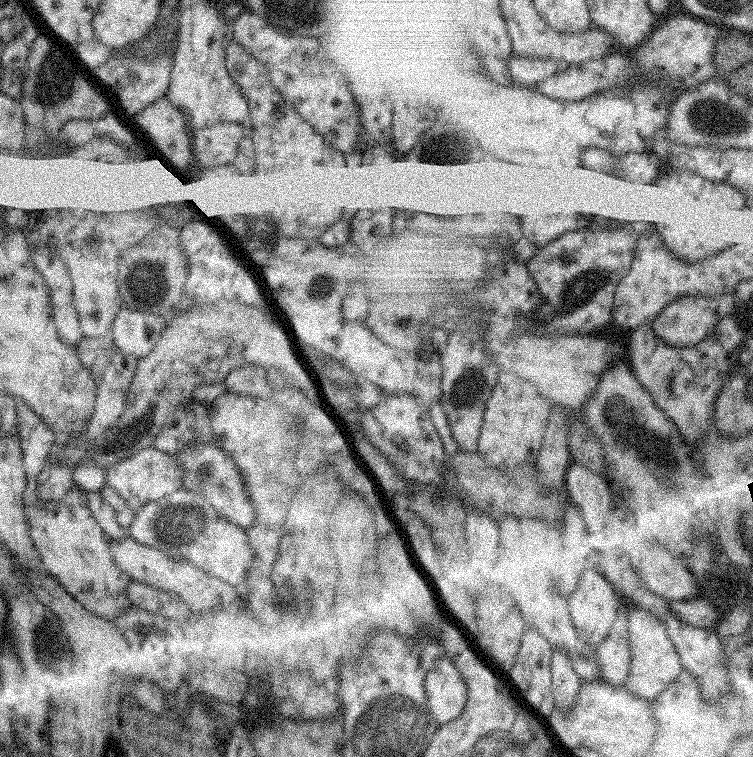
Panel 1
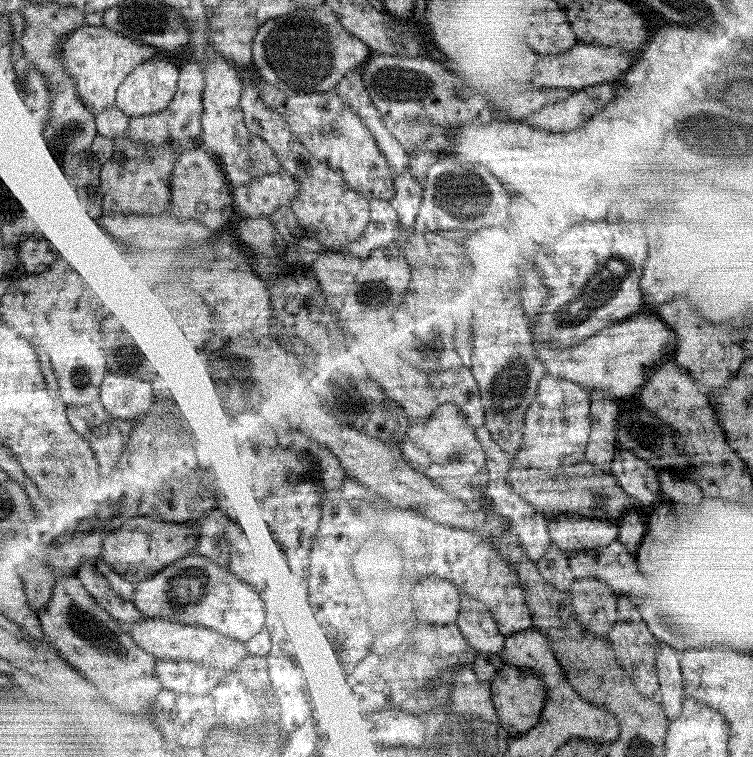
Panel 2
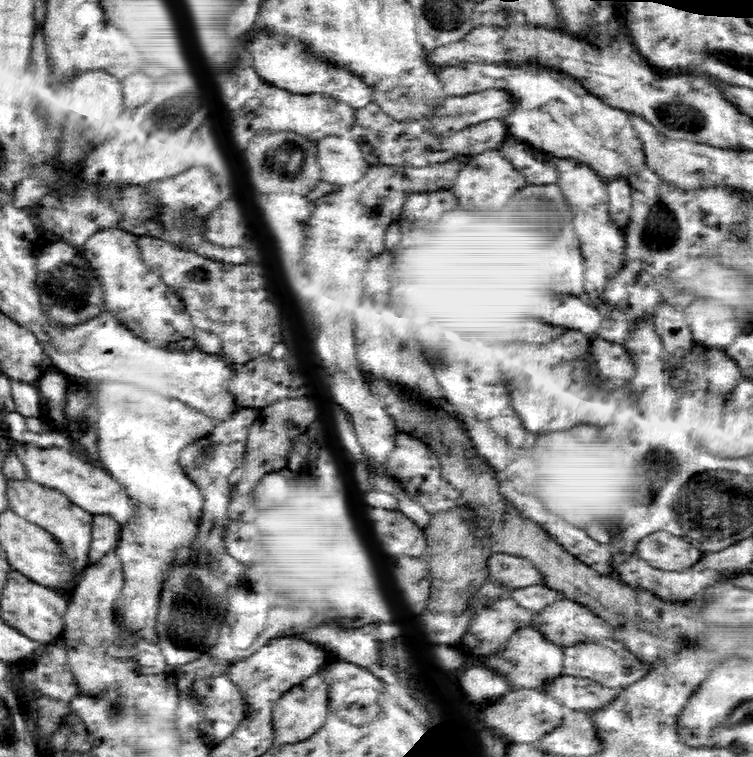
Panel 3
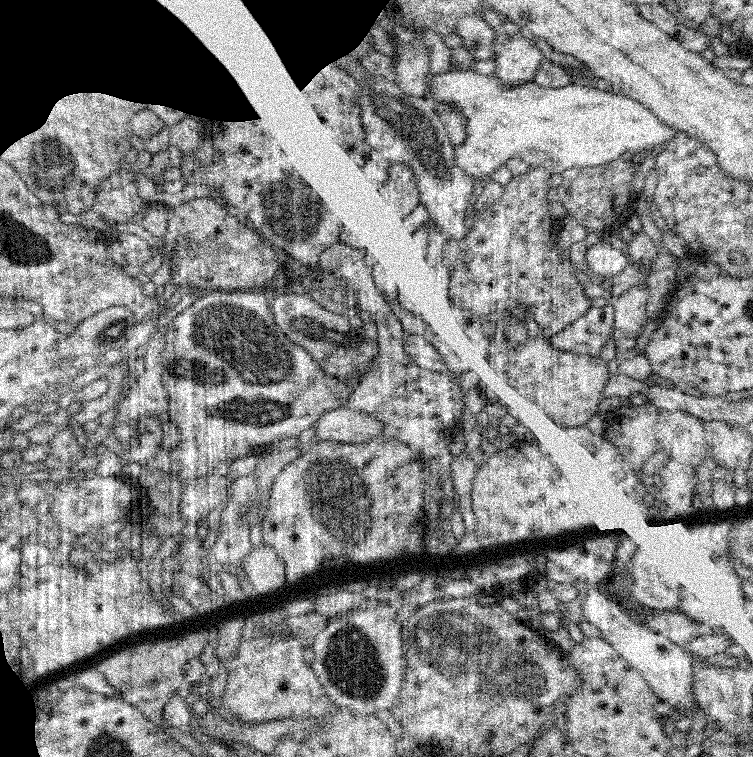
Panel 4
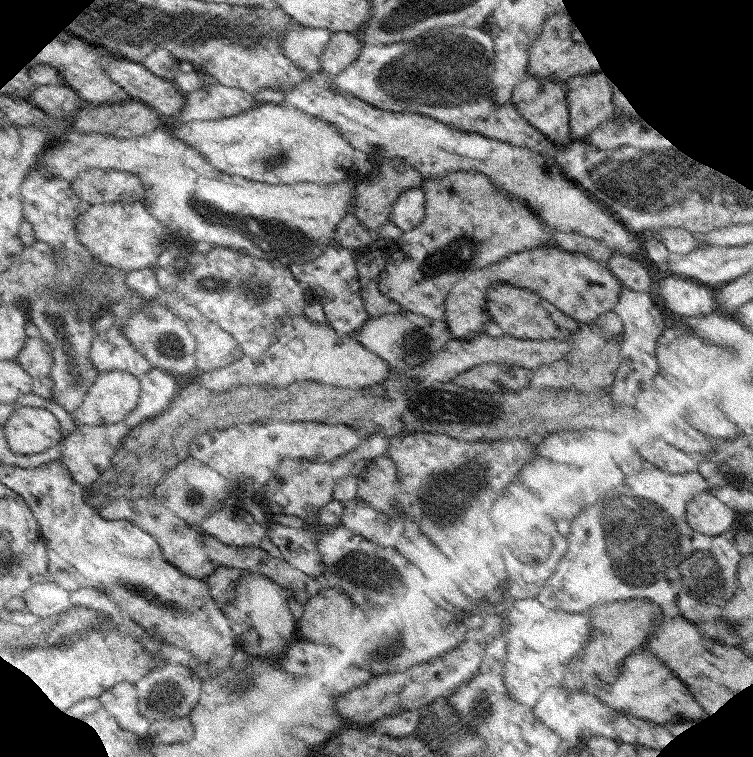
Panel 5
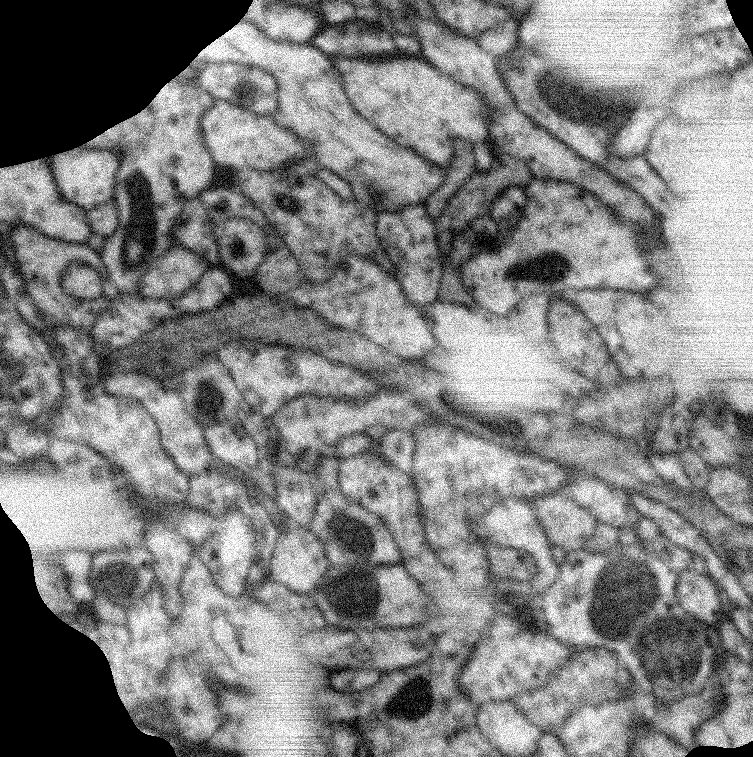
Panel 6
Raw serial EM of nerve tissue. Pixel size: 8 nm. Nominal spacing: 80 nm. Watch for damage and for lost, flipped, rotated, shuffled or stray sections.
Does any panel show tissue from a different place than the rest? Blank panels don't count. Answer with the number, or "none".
4

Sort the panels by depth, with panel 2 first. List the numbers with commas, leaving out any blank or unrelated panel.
2, 1, 3, 6, 5

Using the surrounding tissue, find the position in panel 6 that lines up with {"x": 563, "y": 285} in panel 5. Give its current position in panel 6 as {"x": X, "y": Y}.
{"x": 629, "y": 335}

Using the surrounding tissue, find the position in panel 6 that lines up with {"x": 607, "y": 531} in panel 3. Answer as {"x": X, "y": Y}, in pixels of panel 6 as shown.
{"x": 655, "y": 547}

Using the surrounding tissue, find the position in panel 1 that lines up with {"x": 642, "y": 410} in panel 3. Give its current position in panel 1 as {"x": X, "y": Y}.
{"x": 306, "y": 674}

